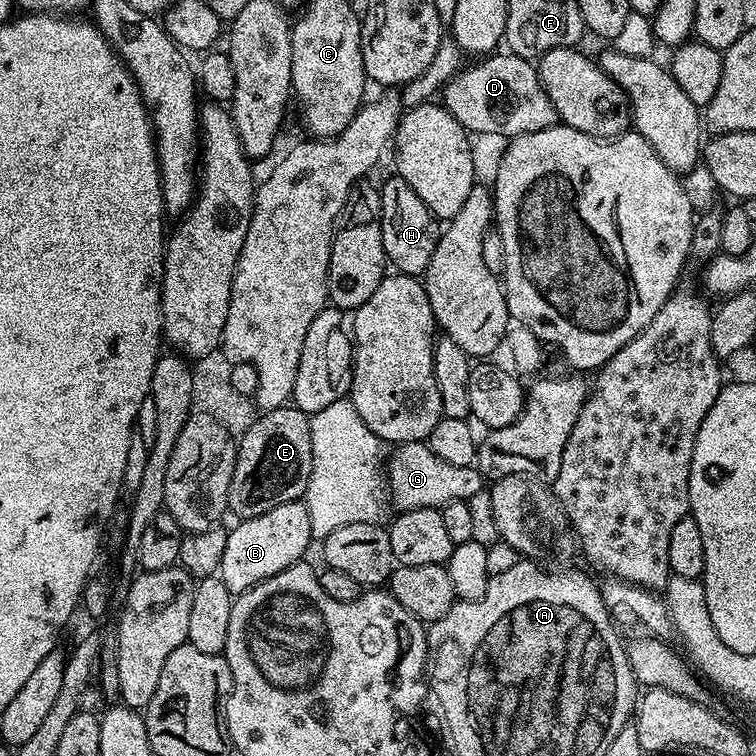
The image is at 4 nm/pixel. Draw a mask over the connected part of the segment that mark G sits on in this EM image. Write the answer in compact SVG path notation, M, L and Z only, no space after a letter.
M423 441L399 445L388 458L388 494L397 511L441 508L452 500L470 499L485 487L485 479L475 465L453 466L438 458Z

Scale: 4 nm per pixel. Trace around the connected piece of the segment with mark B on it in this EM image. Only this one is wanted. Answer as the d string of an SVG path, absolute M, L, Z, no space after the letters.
M303 499L282 502L282 506L274 506L274 510L266 510L266 514L258 514L249 520L240 520L237 525L236 529L233 527L231 531L229 531L228 537L226 538L226 550L222 553L222 566L220 567L220 571L218 573L221 582L226 586L226 590L230 590L234 594L250 590L254 586L258 586L258 582L266 582L266 578L274 578L274 574L282 574L282 570L286 570L290 566L301 563L301 561L307 557L304 555L307 554L308 547L314 543L314 537L312 535L312 531L310 530L310 514L306 510Z

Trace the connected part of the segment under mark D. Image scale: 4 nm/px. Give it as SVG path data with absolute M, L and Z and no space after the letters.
M488 54L483 57L481 64L476 64L473 68L465 67L453 76L442 89L442 106L453 116L459 124L464 127L464 131L469 134L481 132L484 136L504 136L511 138L530 134L538 130L553 128L558 123L558 117L546 90L540 81L540 73L537 65L531 60L521 56L511 54Z

